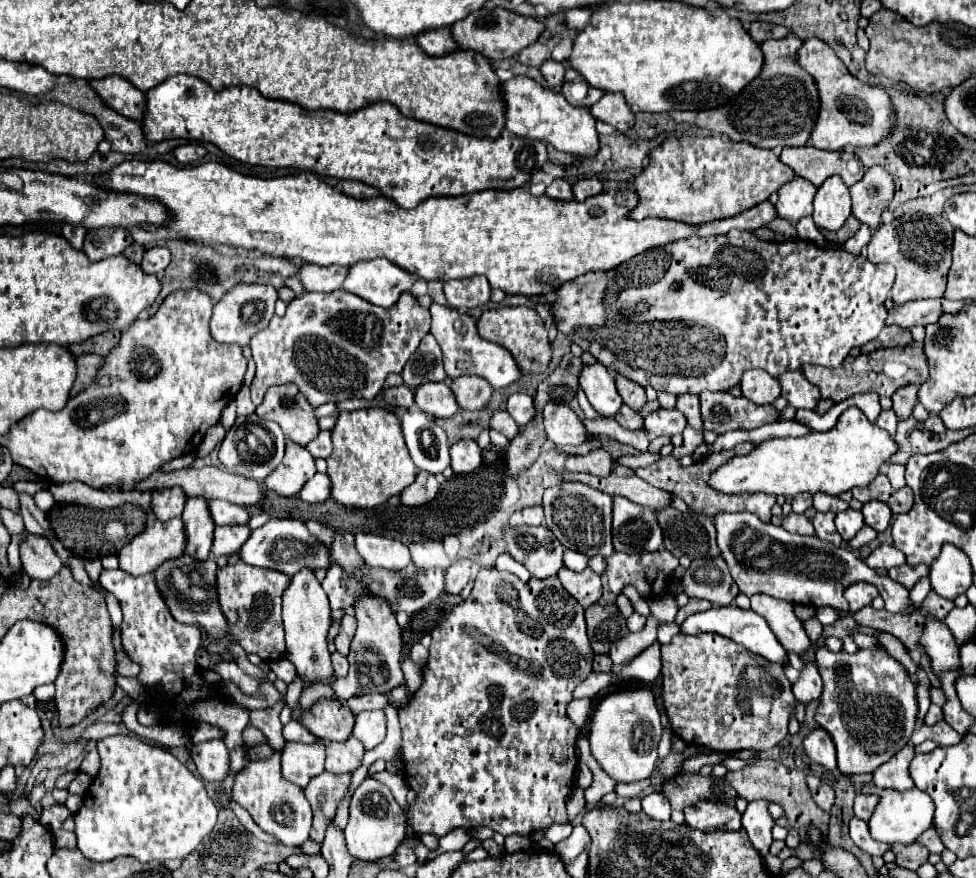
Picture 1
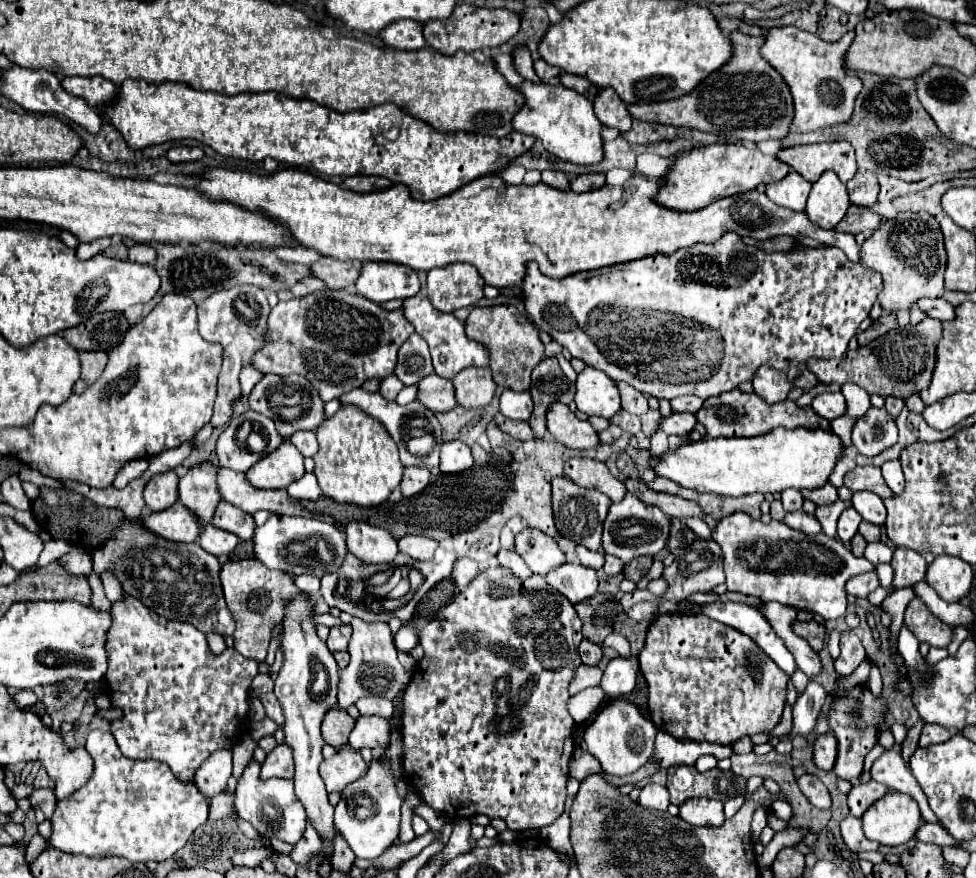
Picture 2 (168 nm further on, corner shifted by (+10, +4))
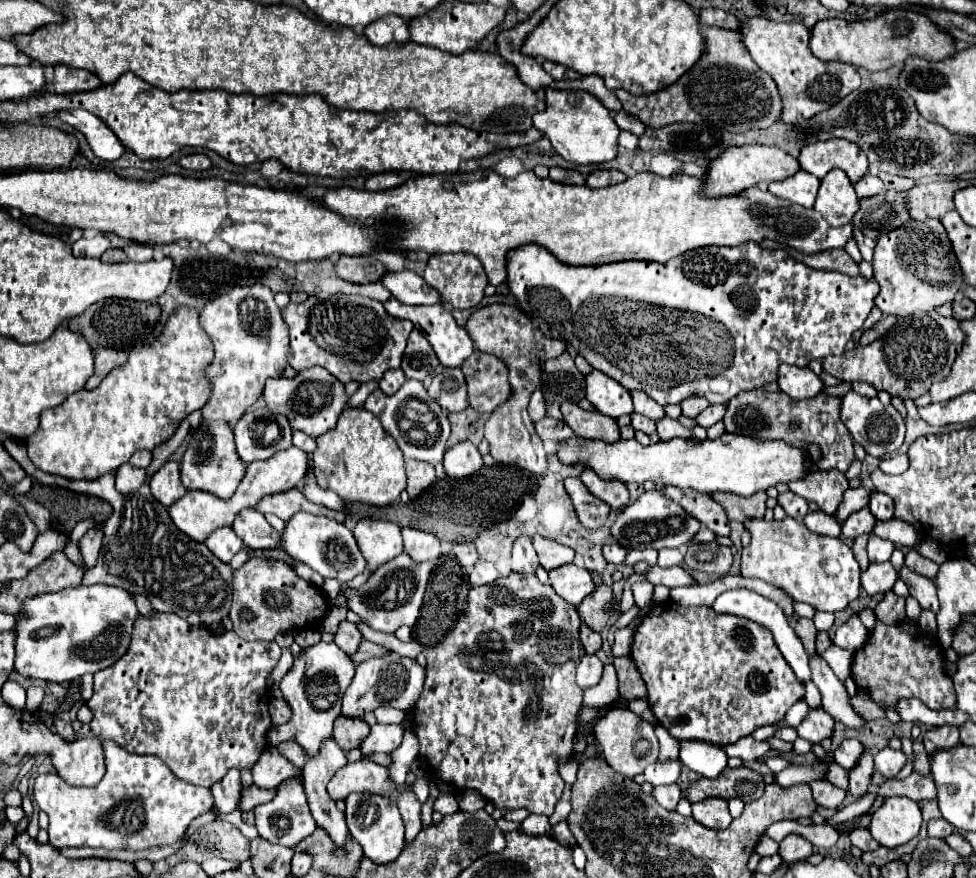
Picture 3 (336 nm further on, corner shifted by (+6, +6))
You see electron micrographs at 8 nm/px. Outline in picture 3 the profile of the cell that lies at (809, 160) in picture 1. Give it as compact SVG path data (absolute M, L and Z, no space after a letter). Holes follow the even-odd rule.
M829 139L809 143L797 157L801 169L823 179L831 169L843 169L851 183L857 183L867 173L867 157L847 139Z

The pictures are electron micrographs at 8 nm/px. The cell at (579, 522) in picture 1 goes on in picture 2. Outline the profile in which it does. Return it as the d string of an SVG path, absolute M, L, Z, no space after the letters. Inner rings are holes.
M555 477L551 481L553 487L553 511L555 511L555 525L565 539L571 539L577 545L585 545L591 551L601 549L601 529L607 517L611 499L595 489L583 489L581 485L573 483L569 477Z

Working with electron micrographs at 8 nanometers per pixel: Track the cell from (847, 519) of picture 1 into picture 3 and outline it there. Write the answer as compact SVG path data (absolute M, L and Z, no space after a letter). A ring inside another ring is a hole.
M863 507L861 511L855 511L855 513L851 513L847 517L847 521L843 523L843 531L841 533L843 533L843 537L855 539L855 537L859 537L863 533L871 533L873 525L875 525L875 519L873 519L871 511L867 507Z

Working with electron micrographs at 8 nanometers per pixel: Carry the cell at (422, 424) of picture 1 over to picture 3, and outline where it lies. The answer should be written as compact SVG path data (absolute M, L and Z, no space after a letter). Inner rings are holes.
M405 381L395 395L383 395L381 389L375 389L367 397L365 409L381 419L387 433L399 443L405 459L425 461L431 465L439 465L443 461L449 437L449 421L441 407L427 395L421 381Z

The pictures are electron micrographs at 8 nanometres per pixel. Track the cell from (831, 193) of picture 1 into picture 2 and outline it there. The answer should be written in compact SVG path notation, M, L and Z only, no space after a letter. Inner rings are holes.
M825 171L821 179L813 183L805 211L815 225L823 229L835 229L835 225L845 217L849 205L847 187L833 171Z

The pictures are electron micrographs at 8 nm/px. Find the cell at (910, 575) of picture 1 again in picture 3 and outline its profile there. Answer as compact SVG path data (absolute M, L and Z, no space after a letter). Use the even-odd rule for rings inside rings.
M911 549L907 555L905 555L905 565L913 571L913 573L919 573L923 577L929 577L929 579L935 579L937 571L939 571L939 565L923 555L919 555L915 549Z

